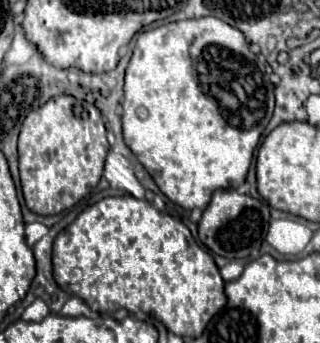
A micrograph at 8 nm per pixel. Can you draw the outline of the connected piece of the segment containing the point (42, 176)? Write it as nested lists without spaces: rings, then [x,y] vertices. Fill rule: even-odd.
[[[55,96],[39,110],[33,110],[25,118],[19,134],[19,172],[27,208],[35,214],[49,216],[71,208],[83,196],[87,196],[103,176],[103,164],[109,152],[109,142],[105,134],[107,132],[101,124],[101,116],[93,110],[93,106],[89,106],[87,102],[77,102],[73,96]]]

